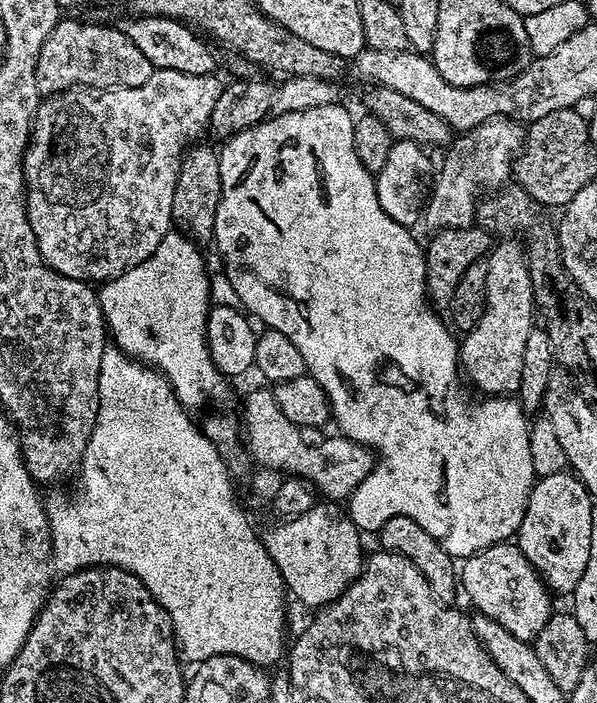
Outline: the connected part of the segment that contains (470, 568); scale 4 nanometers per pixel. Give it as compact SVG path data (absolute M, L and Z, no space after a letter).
M519 543L495 544L467 557L459 565L458 584L463 595L464 592L468 595L469 602L488 619L485 621L497 628L504 628L514 634L514 638L535 641L542 626L546 626L550 612L550 589L526 554L522 554Z

